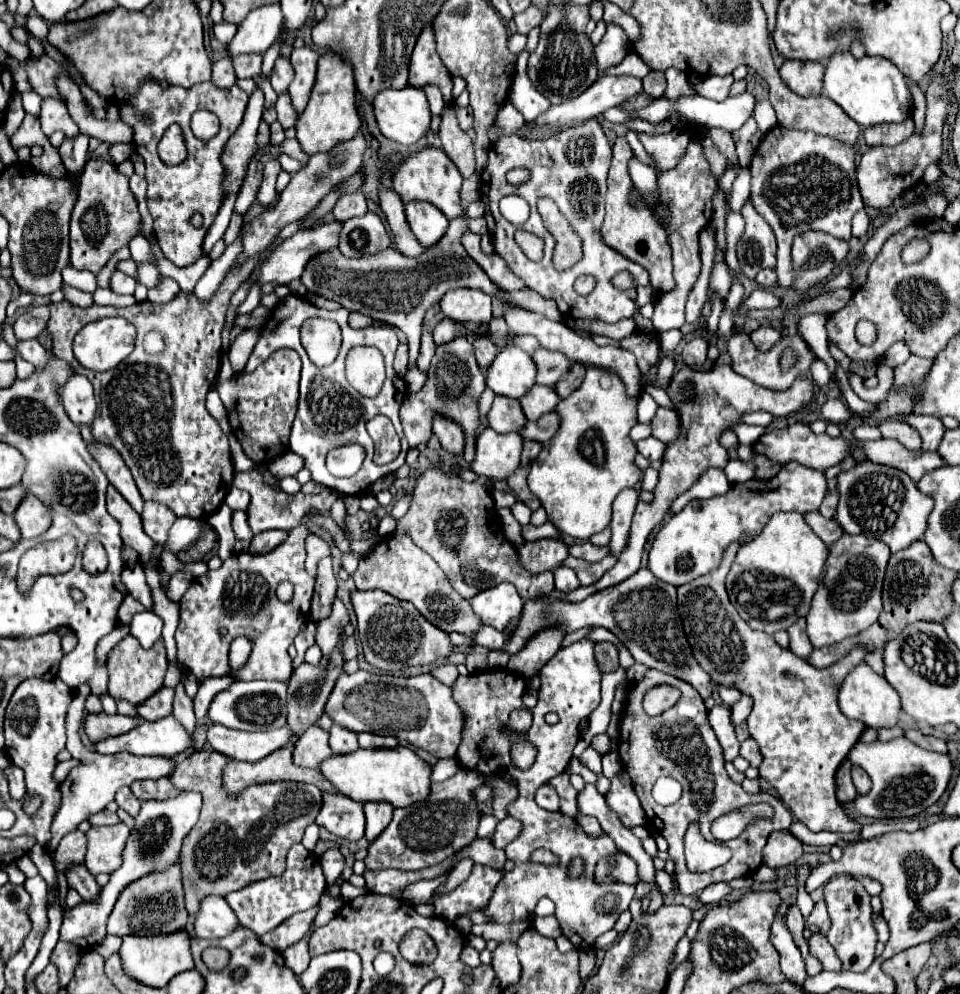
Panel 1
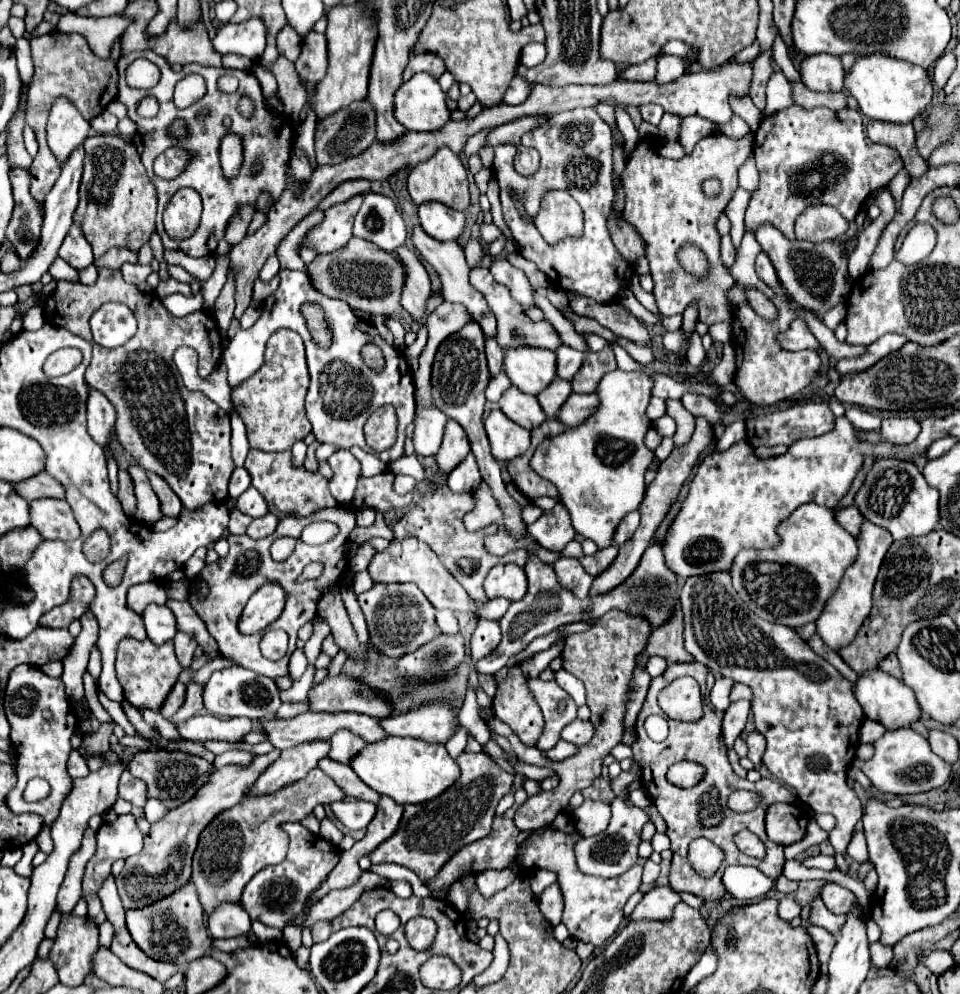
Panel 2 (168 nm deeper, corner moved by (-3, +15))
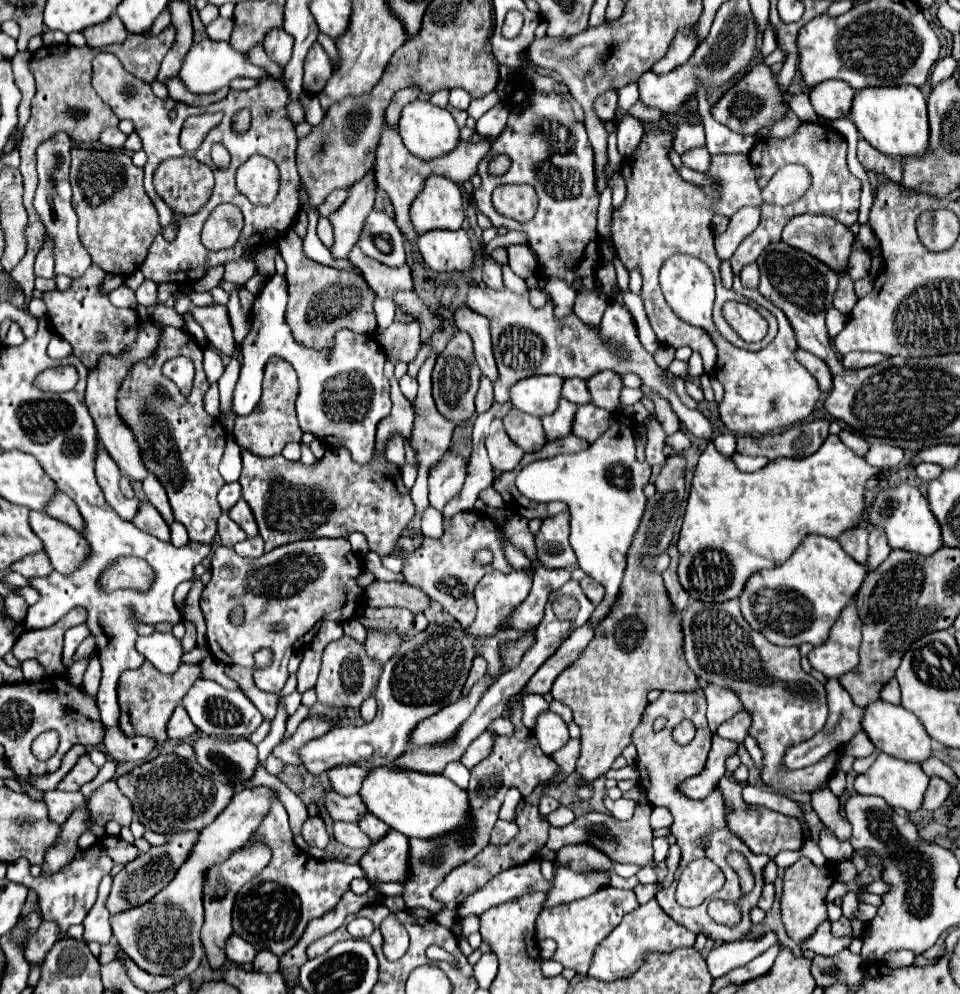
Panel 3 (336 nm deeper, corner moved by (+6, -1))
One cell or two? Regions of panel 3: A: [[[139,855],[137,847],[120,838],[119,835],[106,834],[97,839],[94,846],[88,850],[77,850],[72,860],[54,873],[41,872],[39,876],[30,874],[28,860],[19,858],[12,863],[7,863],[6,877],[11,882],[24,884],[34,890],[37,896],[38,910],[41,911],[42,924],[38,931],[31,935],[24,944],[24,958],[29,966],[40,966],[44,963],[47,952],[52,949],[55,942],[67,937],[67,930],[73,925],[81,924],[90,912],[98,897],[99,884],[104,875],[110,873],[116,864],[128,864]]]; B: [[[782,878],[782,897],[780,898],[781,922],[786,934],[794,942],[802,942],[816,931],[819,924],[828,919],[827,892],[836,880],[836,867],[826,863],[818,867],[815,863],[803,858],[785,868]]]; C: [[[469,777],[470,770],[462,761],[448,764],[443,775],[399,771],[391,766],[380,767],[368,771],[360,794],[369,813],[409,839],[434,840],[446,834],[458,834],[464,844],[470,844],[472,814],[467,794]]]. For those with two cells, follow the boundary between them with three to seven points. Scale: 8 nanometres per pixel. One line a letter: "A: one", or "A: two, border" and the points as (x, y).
A: two, border (43, 921), (50, 921), (56, 926), (60, 939)
B: one
C: two, border (442, 775), (445, 775), (458, 787), (466, 791)

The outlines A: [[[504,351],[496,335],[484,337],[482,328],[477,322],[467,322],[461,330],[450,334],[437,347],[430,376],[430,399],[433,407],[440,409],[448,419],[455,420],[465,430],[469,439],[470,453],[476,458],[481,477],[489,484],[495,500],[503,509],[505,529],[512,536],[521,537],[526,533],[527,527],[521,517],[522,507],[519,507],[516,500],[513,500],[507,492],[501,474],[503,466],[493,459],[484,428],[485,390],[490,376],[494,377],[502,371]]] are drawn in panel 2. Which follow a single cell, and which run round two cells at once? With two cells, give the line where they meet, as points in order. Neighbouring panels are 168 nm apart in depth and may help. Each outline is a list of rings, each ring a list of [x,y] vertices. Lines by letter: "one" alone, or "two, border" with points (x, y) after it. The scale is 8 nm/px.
A: two, border (486, 337), (483, 348), (488, 372), (491, 375)

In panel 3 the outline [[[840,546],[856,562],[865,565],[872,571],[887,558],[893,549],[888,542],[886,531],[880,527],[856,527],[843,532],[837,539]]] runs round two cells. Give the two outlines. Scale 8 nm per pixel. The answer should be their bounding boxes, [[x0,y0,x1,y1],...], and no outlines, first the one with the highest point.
[[837,527,869,566],[866,527,893,571]]

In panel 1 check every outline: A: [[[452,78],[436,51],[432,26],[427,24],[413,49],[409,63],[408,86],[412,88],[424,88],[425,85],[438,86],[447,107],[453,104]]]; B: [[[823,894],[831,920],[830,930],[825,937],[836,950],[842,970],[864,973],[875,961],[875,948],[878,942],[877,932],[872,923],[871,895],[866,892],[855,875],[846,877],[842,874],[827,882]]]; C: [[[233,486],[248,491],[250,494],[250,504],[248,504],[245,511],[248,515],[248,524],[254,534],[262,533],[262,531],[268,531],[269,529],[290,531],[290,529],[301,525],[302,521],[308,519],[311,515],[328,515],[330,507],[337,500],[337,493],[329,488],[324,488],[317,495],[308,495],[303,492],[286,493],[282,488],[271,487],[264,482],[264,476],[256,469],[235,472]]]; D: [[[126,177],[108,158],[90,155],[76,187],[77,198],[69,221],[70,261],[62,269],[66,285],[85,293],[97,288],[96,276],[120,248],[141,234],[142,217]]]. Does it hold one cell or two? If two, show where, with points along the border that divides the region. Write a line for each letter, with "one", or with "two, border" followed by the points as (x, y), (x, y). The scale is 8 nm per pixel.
A: one
B: one
C: one
D: two, border (69, 261), (76, 268), (84, 268), (94, 275)

